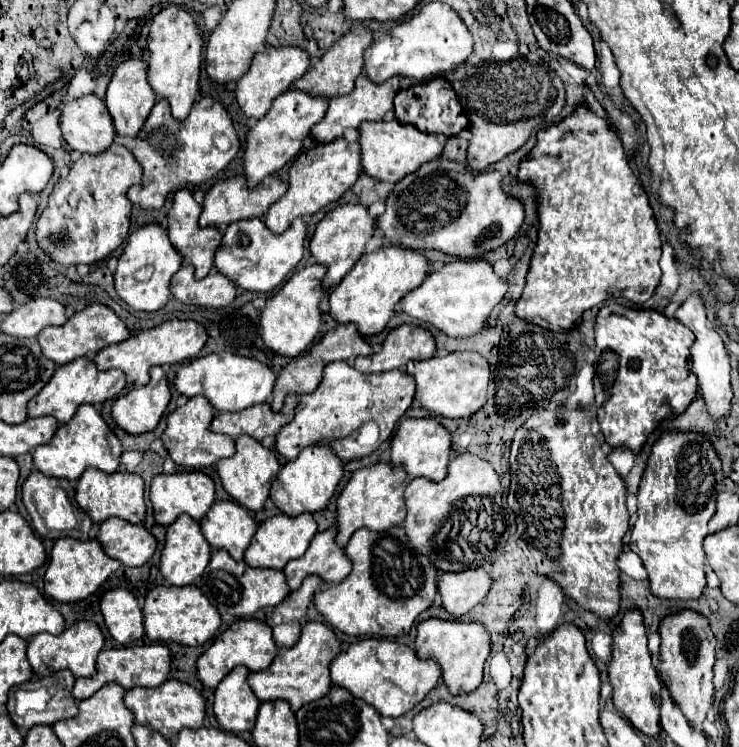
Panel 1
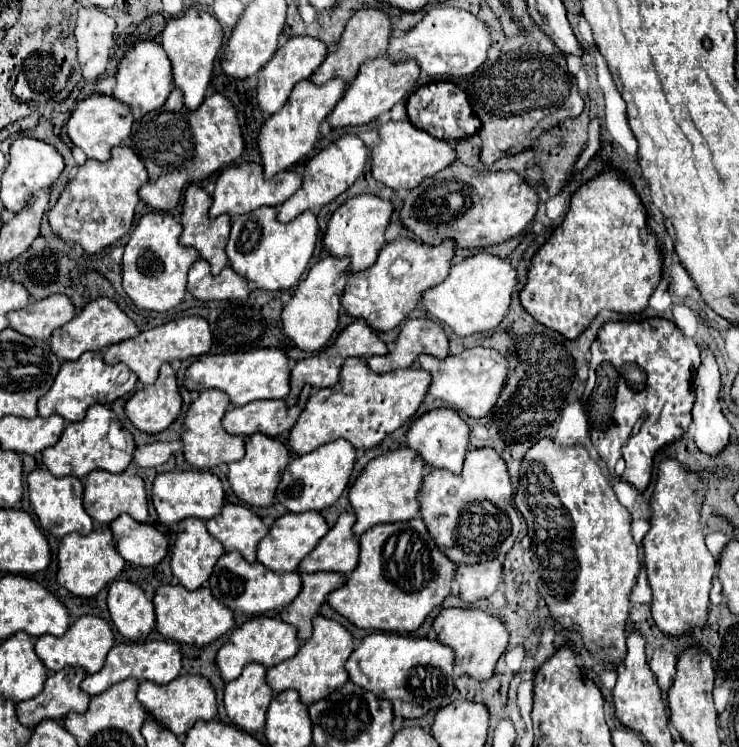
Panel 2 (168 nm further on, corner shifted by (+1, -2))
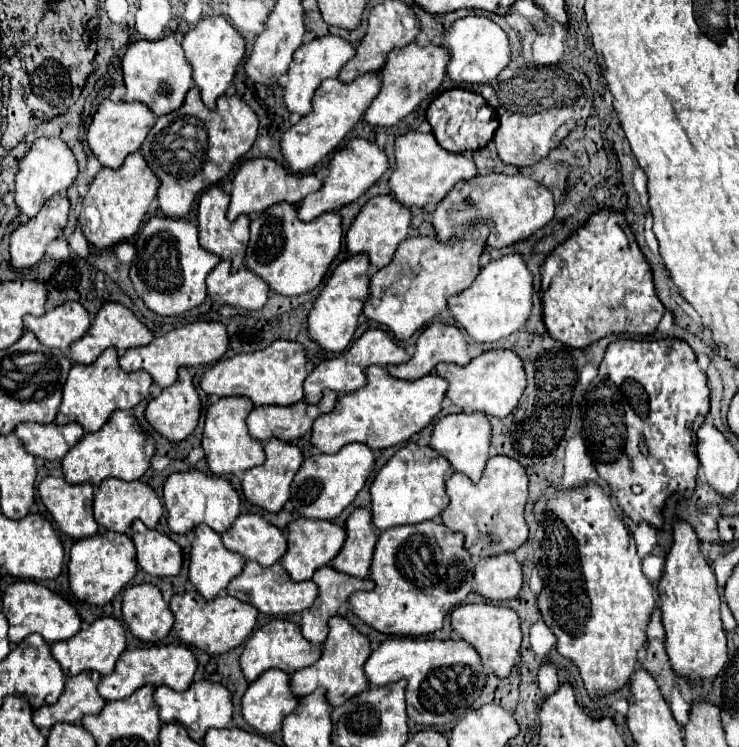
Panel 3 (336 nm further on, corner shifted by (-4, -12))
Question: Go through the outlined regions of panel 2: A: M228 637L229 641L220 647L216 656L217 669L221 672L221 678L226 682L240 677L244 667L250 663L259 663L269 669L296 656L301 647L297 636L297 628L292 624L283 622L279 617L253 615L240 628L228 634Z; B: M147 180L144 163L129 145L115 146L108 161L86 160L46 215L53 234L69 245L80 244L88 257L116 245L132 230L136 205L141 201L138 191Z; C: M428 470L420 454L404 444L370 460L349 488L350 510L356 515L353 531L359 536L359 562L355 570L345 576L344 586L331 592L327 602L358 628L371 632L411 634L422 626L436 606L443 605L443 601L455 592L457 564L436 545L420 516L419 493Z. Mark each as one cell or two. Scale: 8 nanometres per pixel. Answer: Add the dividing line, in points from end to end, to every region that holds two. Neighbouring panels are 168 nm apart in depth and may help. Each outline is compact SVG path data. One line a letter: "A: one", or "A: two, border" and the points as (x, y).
A: one
B: one
C: two, border (419, 516), (403, 521), (377, 523), (359, 537)

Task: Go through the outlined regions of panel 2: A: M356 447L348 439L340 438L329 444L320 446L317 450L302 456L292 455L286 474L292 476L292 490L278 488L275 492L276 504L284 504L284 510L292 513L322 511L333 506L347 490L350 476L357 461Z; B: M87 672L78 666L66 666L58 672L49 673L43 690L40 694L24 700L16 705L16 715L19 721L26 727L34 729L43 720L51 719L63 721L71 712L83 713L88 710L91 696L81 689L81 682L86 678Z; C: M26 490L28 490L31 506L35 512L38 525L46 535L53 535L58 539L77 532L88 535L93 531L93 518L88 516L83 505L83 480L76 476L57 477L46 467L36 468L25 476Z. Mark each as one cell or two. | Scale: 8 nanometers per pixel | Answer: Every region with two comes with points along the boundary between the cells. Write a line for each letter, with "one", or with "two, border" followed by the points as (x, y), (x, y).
A: one
B: one
C: one

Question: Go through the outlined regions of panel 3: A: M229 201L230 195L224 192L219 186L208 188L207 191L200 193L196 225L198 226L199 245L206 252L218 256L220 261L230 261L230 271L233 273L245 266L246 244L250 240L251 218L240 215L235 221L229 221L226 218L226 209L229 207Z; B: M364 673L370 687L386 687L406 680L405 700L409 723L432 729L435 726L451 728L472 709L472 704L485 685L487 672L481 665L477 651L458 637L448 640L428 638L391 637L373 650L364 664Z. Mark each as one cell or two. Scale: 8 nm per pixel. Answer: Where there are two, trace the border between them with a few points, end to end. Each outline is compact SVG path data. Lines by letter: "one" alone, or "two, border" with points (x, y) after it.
A: one
B: one

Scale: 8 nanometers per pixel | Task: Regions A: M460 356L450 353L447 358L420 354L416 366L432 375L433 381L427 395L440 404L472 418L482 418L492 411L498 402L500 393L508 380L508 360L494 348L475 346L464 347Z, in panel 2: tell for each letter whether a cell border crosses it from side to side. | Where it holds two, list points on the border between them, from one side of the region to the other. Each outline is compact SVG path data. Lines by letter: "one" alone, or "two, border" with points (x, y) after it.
A: one

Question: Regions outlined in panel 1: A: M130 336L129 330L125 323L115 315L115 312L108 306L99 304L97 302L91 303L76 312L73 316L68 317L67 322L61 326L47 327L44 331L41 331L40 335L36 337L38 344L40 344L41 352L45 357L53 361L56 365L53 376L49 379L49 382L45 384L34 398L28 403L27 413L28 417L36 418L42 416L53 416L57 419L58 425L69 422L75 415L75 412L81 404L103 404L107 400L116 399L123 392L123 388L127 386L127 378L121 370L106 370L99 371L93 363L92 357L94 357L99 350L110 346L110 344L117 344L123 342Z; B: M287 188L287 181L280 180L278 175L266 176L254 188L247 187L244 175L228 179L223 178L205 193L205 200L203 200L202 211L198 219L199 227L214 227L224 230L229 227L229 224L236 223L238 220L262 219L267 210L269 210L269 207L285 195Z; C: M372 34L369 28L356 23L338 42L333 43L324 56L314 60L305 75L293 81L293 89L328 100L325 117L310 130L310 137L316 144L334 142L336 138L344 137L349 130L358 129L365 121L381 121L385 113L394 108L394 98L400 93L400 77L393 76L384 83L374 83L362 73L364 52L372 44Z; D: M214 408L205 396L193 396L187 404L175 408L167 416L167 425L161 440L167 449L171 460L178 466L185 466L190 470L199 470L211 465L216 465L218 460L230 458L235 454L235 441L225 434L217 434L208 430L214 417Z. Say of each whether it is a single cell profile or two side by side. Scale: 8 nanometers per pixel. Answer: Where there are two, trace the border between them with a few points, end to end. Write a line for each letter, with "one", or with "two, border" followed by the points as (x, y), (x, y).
A: two, border (91, 357), (83, 355), (67, 363), (56, 365)
B: one
C: two, border (361, 72), (354, 79), (353, 88), (348, 93), (333, 96), (328, 100)
D: one

